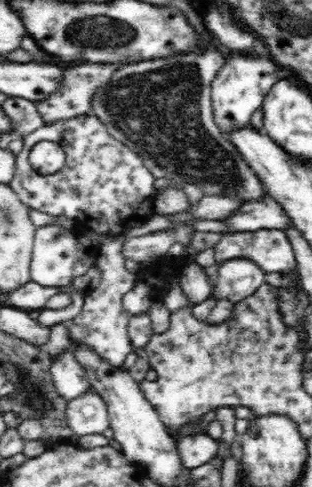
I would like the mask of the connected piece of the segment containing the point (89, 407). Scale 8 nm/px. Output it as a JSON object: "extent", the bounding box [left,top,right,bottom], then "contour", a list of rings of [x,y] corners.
{"extent":[64,388,110,436],"contour":[[[93,388],[68,400],[64,415],[68,426],[79,436],[102,434],[110,427],[106,403]]]}

